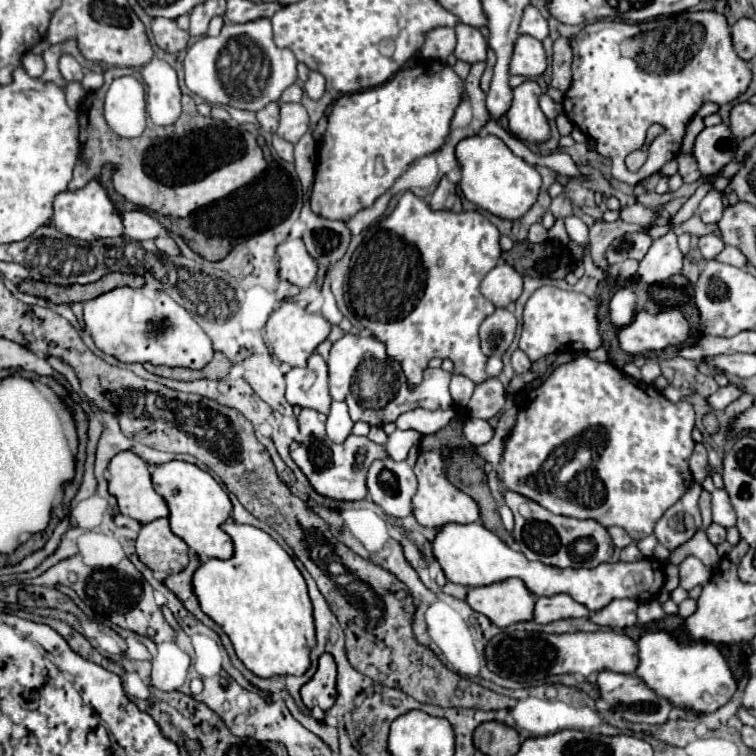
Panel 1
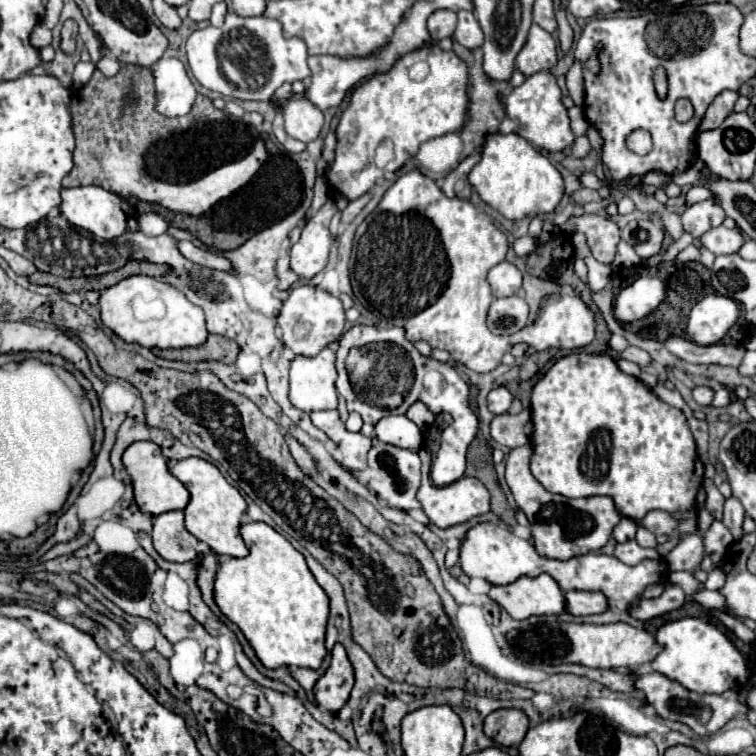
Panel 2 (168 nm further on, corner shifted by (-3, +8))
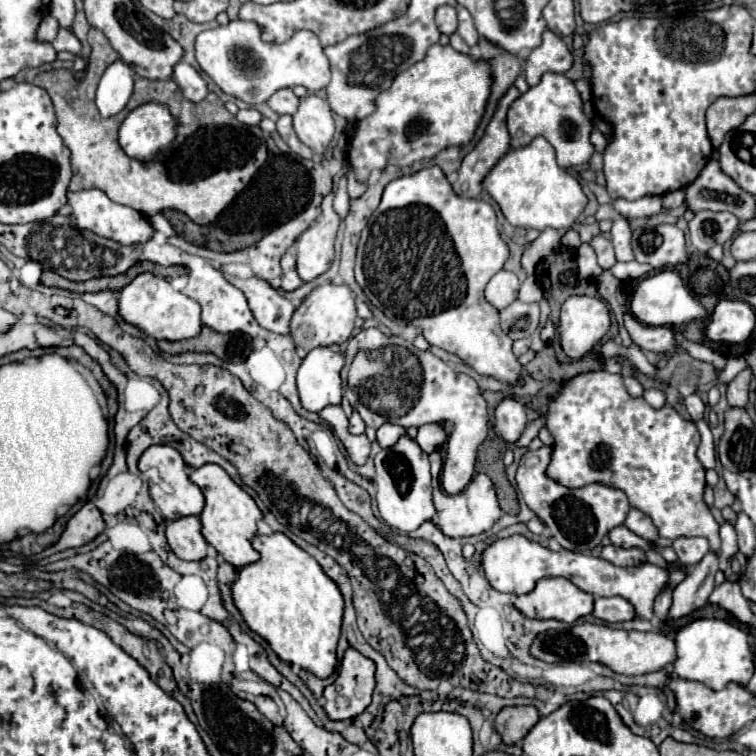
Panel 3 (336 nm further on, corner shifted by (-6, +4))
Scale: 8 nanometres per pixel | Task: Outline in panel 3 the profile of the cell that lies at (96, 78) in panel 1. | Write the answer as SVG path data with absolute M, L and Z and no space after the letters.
M115 60L105 70L97 86L97 108L103 118L115 116L127 106L129 96L133 92L133 82L135 72L123 60Z

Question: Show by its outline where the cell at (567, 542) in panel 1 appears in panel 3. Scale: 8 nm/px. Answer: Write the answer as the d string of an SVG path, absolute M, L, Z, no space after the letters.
M543 446L535 452L527 452L517 470L517 486L525 500L525 504L547 524L553 538L565 548L575 552L589 552L599 546L601 538L609 534L611 528L621 526L629 512L629 502L623 490L611 488L599 482L581 486L581 488L567 488L547 476L547 466L551 462L551 448Z

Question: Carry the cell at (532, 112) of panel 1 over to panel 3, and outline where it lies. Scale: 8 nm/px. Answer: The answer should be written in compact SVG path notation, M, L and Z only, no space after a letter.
M543 74L541 82L529 92L525 92L509 110L509 134L513 148L527 146L533 138L543 136L557 152L557 164L563 168L575 168L583 166L591 160L595 146L591 144L591 130L593 124L589 116L583 112L583 100L577 92L573 80L569 80L565 74Z

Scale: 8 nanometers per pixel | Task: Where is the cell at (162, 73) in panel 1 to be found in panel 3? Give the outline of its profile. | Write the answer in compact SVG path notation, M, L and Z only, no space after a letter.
M179 62L175 66L173 80L183 88L185 98L191 100L191 102L201 102L209 94L207 82L203 80L203 76L191 64L187 64L187 62Z

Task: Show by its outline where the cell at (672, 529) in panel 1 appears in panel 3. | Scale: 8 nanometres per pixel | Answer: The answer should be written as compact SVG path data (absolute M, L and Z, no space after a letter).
M631 508L623 526L627 526L633 534L645 538L645 540L655 540L659 534L655 532L655 526L651 524L651 518L643 512L639 512L637 508Z

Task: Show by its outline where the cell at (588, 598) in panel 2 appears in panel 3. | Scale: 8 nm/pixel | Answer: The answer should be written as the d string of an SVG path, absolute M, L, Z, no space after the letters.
M611 596L611 598L597 598L595 600L595 610L593 614L605 622L625 622L637 618L635 608L631 602L627 602L621 596Z

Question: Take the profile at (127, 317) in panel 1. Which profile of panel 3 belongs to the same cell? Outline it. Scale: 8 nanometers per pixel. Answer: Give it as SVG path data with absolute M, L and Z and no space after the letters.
M139 274L131 284L119 292L119 312L121 316L153 336L155 340L183 340L199 334L201 328L201 308L195 300L175 290L167 278L155 274Z

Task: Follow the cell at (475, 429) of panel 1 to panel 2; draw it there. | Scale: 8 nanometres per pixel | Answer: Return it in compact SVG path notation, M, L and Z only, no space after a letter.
M522 410L518 416L510 414L494 416L490 422L490 436L506 448L524 446L528 442L528 436L524 434L524 426L528 422L530 422L530 410Z

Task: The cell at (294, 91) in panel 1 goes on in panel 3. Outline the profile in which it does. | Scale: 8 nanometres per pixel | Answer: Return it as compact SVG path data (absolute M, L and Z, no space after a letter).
M283 88L283 90L277 90L269 102L267 102L277 114L295 114L297 112L297 106L299 106L299 98L293 94L293 90L289 88Z

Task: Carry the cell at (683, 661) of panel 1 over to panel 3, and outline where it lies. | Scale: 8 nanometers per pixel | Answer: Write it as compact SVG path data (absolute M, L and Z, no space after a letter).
M717 618L695 620L677 632L675 644L677 644L677 660L673 664L673 672L679 678L697 680L701 684L707 684L709 688L719 690L725 688L729 682L747 686L747 682L755 672L747 634L725 620Z

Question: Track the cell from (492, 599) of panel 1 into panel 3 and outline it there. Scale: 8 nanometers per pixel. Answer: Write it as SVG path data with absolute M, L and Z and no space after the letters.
M543 578L531 594L517 596L515 608L527 618L551 618L573 624L593 612L593 600L591 594L579 590L567 578Z

